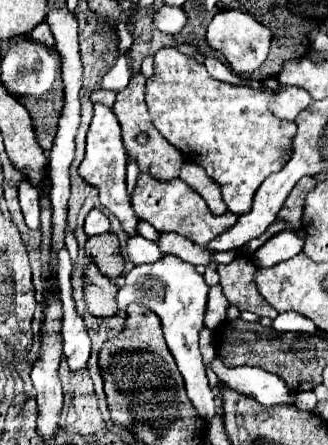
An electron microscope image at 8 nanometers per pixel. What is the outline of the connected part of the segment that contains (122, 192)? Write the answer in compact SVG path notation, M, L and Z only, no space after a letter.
M95 102L95 114L93 114L93 122L87 134L87 152L85 158L79 166L79 174L85 182L89 182L91 186L99 188L99 200L101 204L113 212L121 226L125 228L125 232L129 236L137 236L137 224L139 224L139 216L135 214L131 200L127 196L127 184L125 184L125 162L127 162L127 152L123 148L123 140L121 140L121 126L113 114L111 108Z

